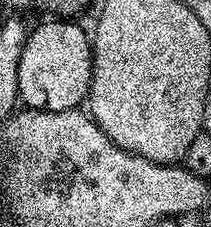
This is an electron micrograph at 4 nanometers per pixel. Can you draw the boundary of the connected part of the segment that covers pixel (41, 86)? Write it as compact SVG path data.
M48 18L45 24L33 27L22 46L22 58L18 58L19 103L34 110L70 110L81 107L87 101L92 81L92 41L89 33L83 32L68 18Z

